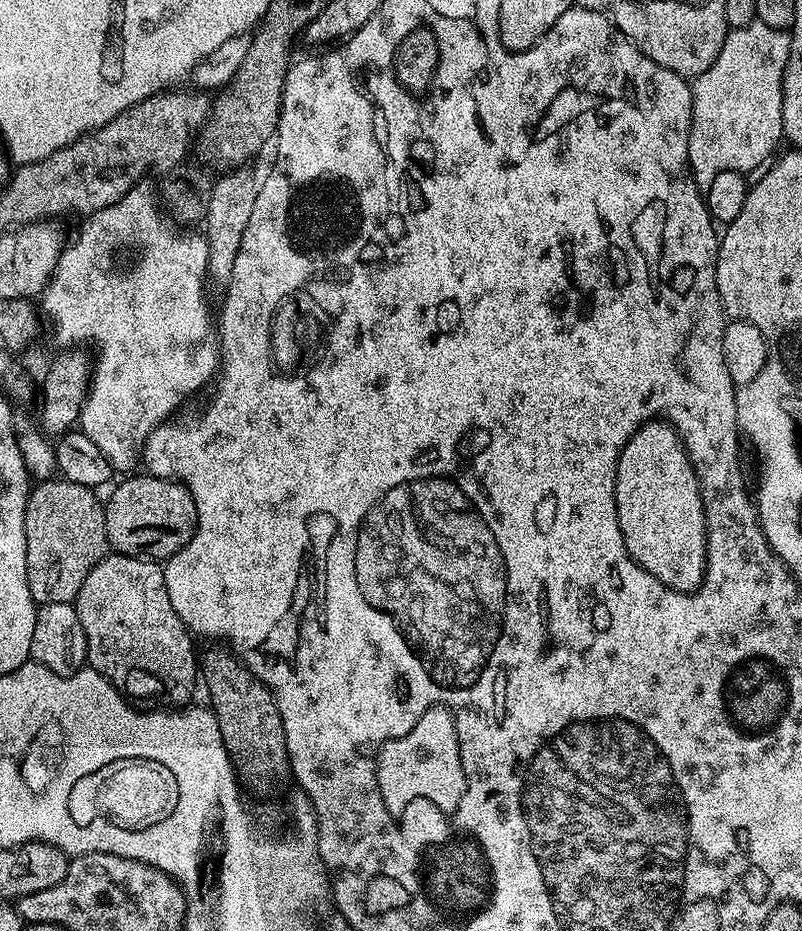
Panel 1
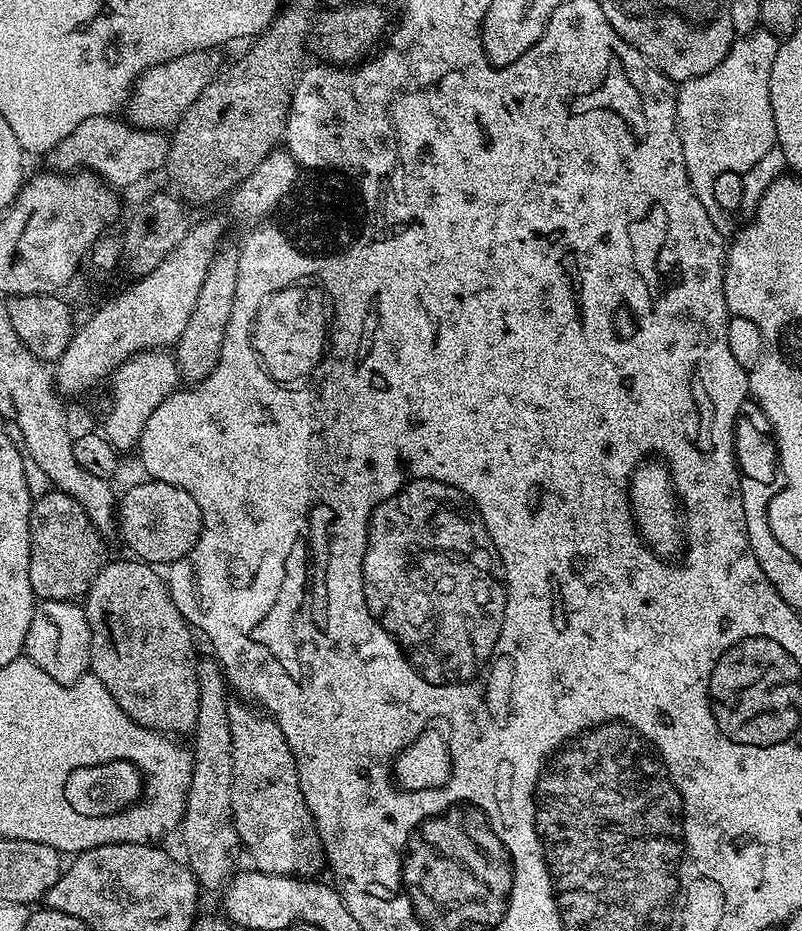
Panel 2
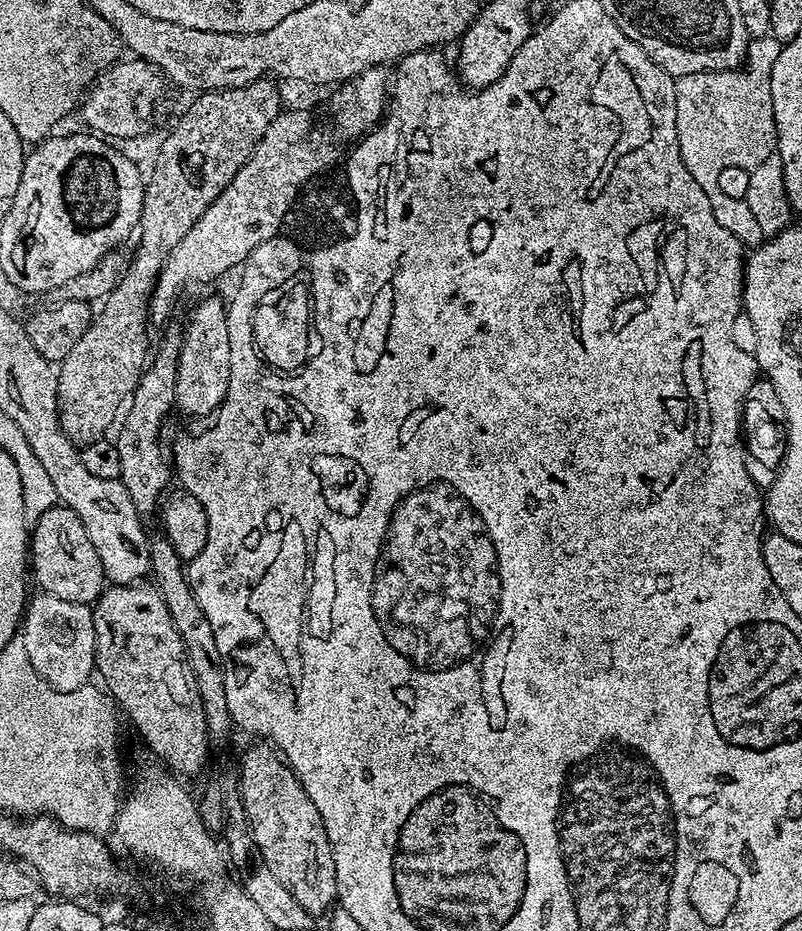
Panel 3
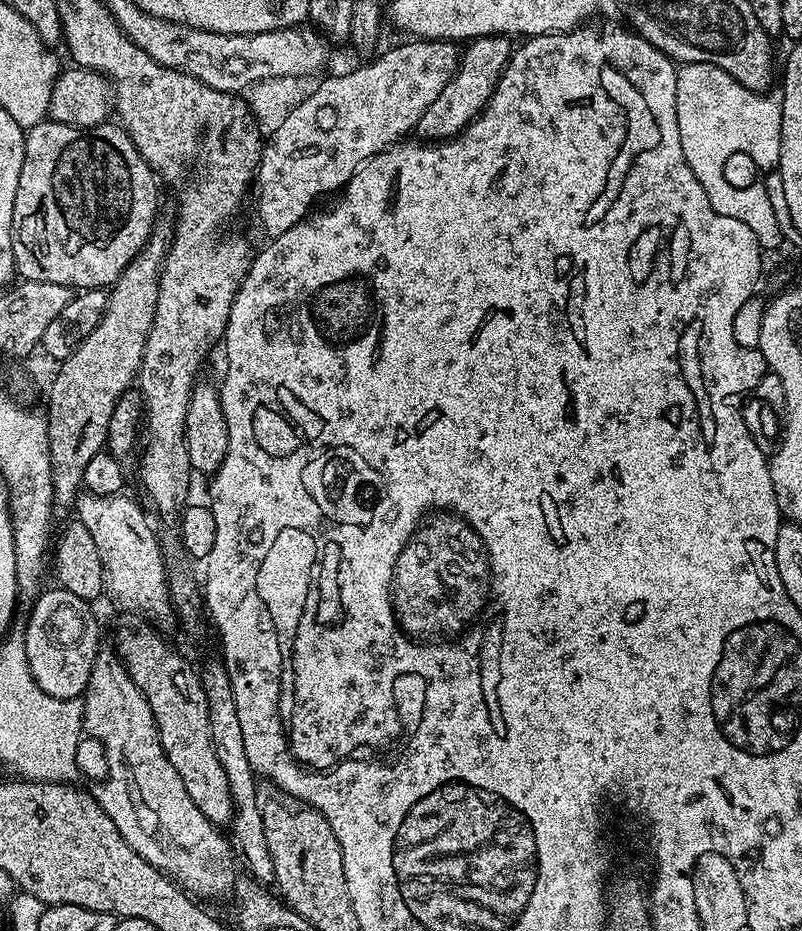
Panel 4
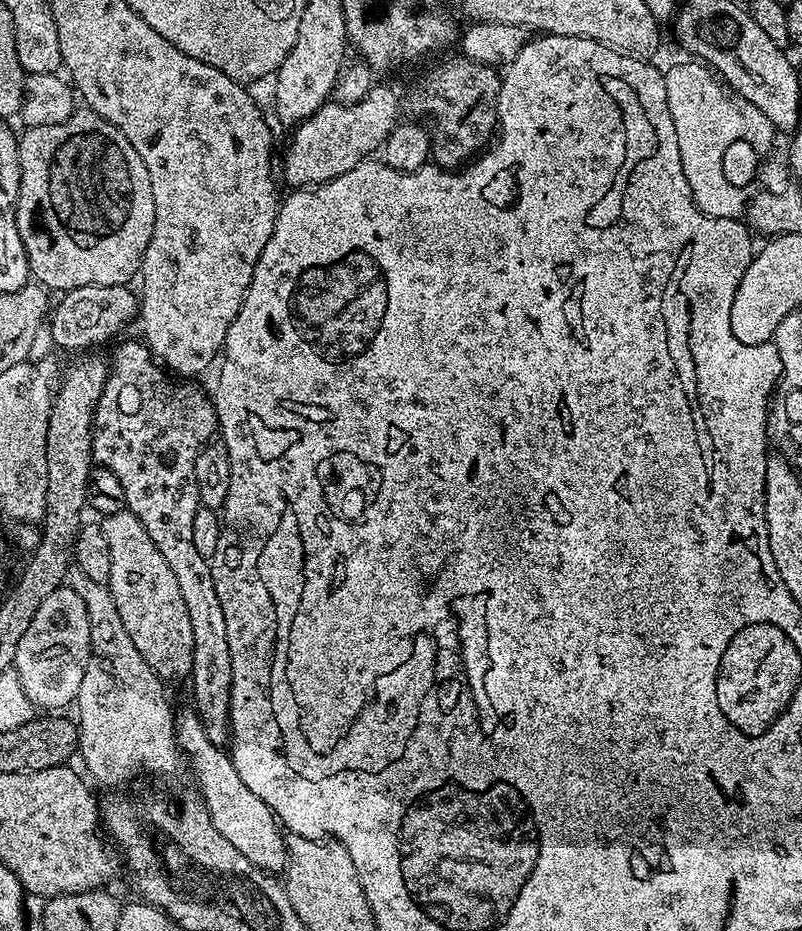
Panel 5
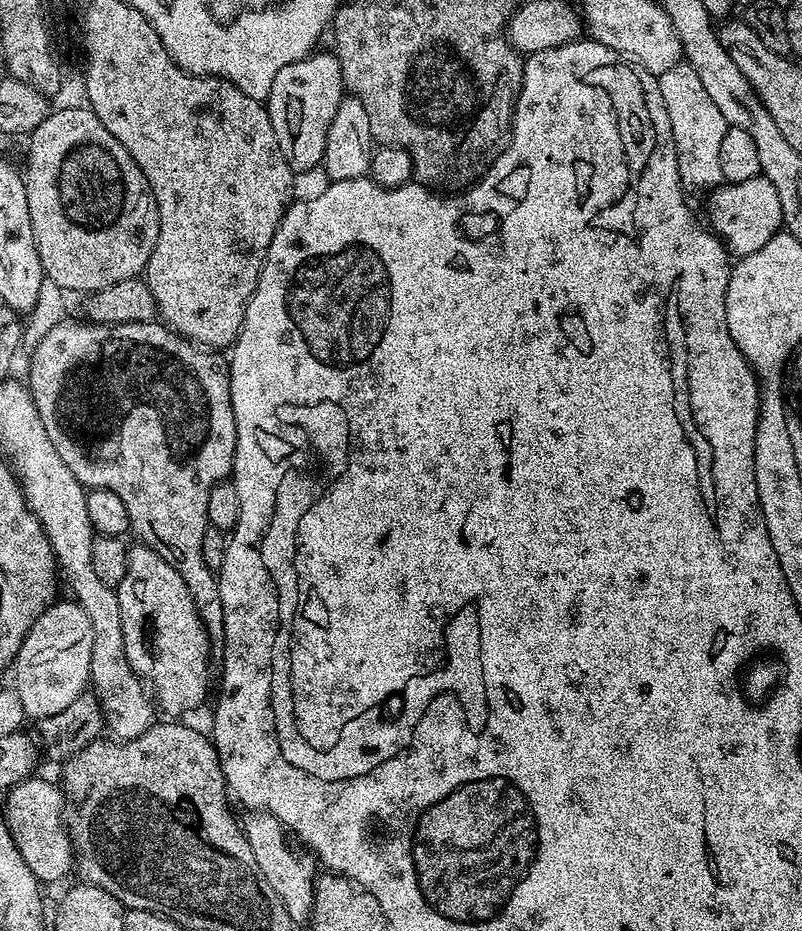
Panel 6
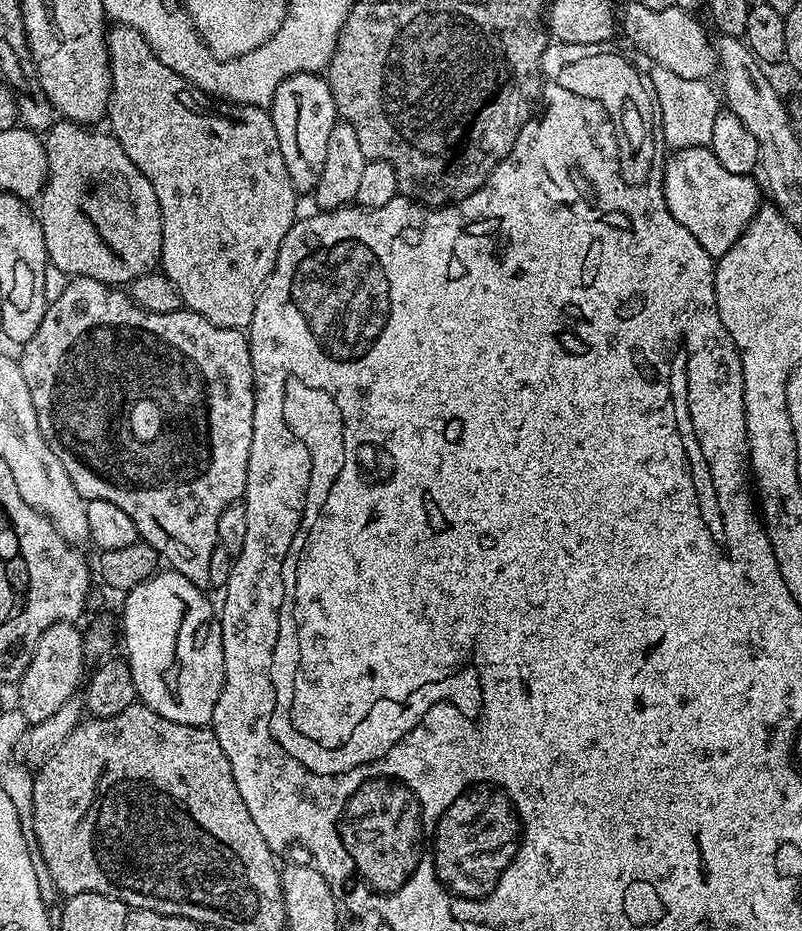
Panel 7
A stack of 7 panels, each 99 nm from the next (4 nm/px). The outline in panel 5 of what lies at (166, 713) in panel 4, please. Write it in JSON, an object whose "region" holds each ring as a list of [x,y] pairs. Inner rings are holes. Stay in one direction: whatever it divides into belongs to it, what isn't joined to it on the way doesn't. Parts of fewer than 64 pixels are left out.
{"region":[[[187,711],[176,716],[176,742],[183,759],[185,756],[196,771],[195,787],[214,822],[214,830],[218,830],[218,834],[222,834],[222,838],[226,838],[230,846],[234,846],[234,850],[238,850],[238,854],[242,854],[242,858],[249,860],[257,870],[265,874],[283,873],[288,867],[288,840],[283,836],[280,821],[272,808],[266,806],[246,782],[242,782],[238,770],[234,770],[231,755],[206,738],[206,730],[202,730],[202,722],[195,711]]]}

